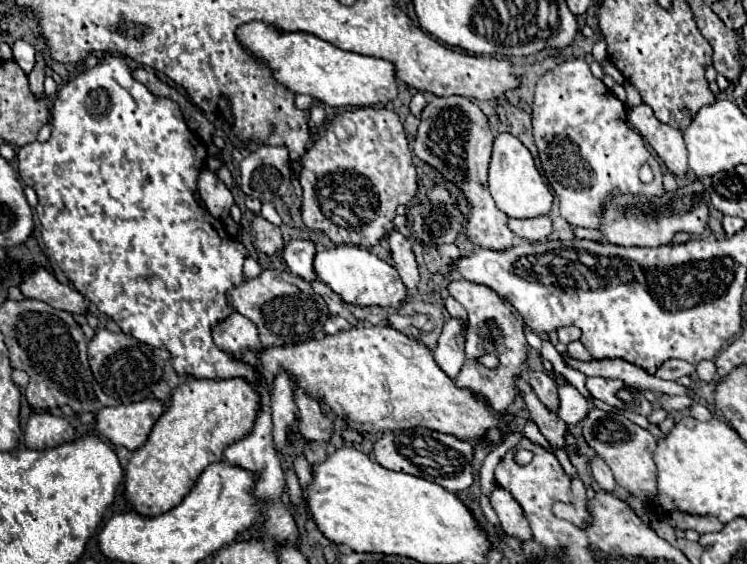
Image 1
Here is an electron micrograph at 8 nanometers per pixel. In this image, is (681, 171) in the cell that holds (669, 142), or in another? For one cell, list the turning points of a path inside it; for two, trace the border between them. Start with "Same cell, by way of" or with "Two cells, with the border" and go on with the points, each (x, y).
Same cell, by way of (677, 158)

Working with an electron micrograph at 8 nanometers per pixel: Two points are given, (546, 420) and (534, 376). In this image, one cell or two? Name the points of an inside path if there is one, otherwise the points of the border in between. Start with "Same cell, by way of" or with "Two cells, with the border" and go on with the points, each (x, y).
Two cells, with the border (526, 377), (539, 401), (547, 409), (557, 412)

